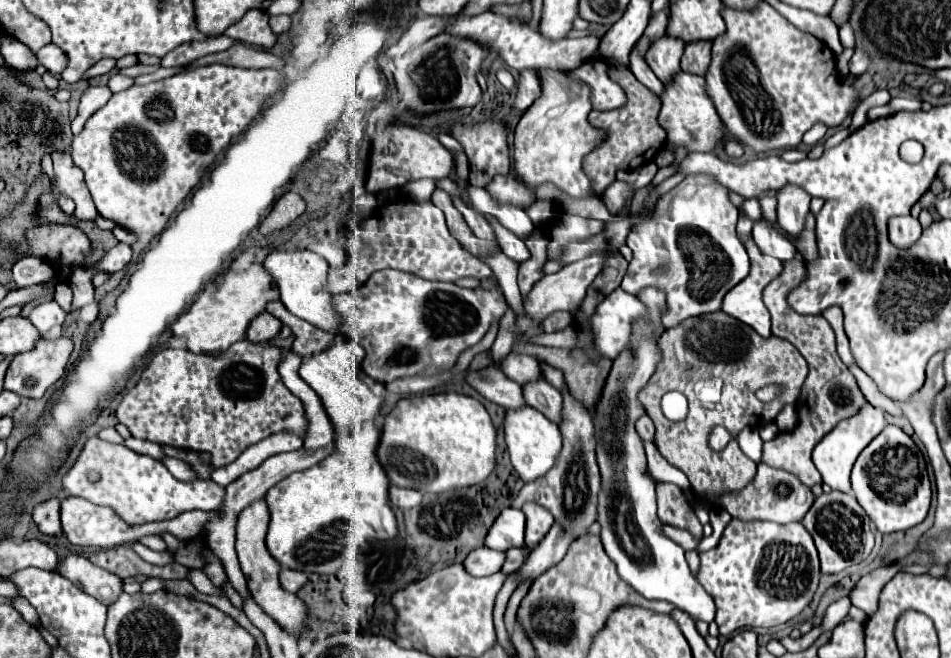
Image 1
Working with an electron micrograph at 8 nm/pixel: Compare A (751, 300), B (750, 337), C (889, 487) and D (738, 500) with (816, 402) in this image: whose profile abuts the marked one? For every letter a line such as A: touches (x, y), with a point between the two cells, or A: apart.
A: touches (764, 301)
B: touches (806, 377)
C: apart
D: touches (792, 474)

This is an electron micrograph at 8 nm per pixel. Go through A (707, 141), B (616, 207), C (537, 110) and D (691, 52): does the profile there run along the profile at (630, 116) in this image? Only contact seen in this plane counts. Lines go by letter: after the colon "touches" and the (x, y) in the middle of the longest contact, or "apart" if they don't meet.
A: touches (660, 124)
B: touches (607, 186)
C: touches (593, 150)
D: apart

